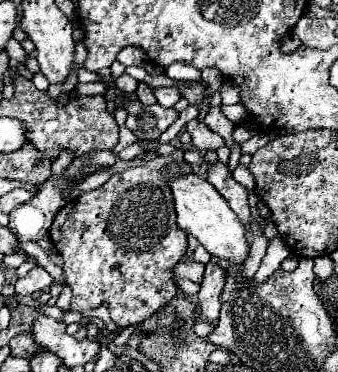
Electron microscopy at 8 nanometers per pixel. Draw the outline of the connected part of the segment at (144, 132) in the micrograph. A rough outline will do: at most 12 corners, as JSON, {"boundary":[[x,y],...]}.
{"boundary":[[159,103],[127,105],[125,125],[137,139],[159,139],[179,117]]}

